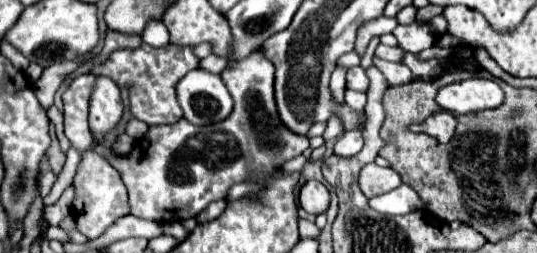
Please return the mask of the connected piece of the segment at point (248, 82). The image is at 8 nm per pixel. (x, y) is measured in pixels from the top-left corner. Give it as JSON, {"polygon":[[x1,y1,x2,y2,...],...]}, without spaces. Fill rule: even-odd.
{"polygon":[[251,53,245,61,229,65,221,79,235,101,225,121,203,131,185,119,173,125,155,125,131,153,109,159,127,187,131,215,157,223,165,223,165,211,181,221,197,217,211,201,225,199,231,185,249,181,253,175,271,175,309,147,305,135,295,135,279,119,273,93,275,67,269,59]]}

